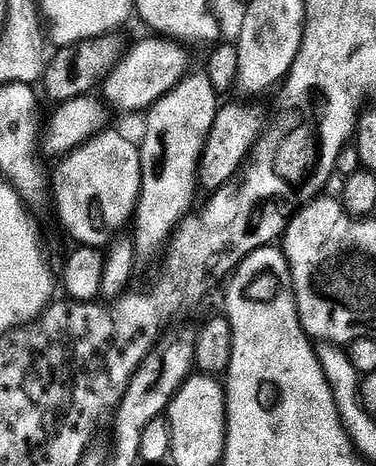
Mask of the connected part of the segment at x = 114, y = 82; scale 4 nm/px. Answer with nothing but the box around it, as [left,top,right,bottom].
[101,38,189,113]

